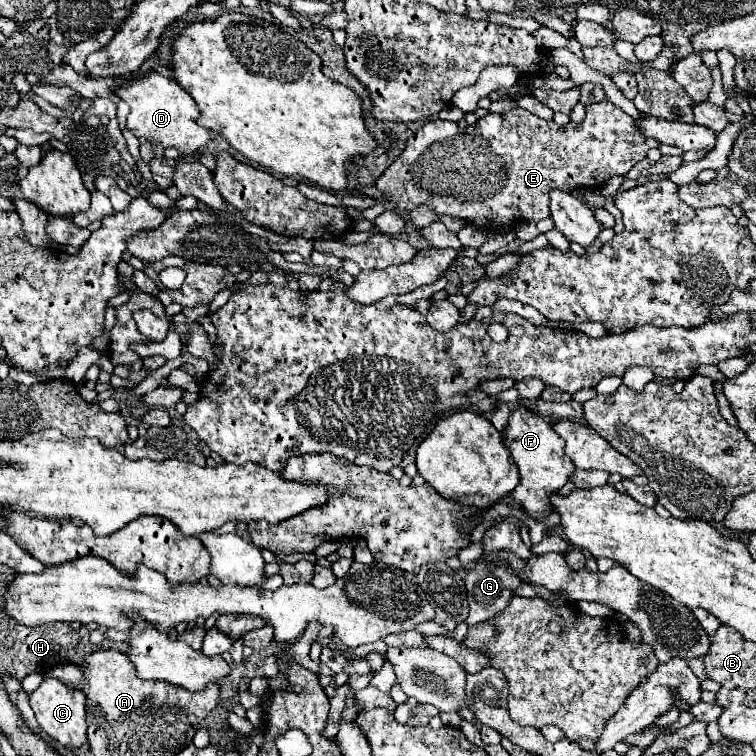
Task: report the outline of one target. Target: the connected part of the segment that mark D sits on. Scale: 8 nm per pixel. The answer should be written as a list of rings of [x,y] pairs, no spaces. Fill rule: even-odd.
[[[149,73],[137,81],[133,81],[127,87],[121,87],[119,97],[129,105],[129,115],[127,115],[127,129],[135,137],[143,137],[147,141],[161,141],[163,147],[173,147],[177,149],[183,157],[191,155],[199,149],[203,149],[213,137],[211,131],[201,127],[197,123],[199,109],[193,97],[181,89],[181,85],[165,75],[159,73]]]

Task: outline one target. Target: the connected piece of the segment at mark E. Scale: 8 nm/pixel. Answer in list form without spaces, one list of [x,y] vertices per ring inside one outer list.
[[[611,101],[587,105],[587,111],[589,115],[581,123],[569,123],[567,127],[539,119],[521,107],[507,113],[489,113],[465,129],[453,121],[431,119],[413,137],[409,137],[405,151],[379,177],[381,195],[387,199],[387,207],[399,213],[411,213],[425,205],[437,215],[459,217],[479,229],[493,227],[493,233],[513,231],[523,221],[537,223],[547,219],[549,193],[555,187],[563,191],[569,191],[571,187],[599,189],[611,177],[625,175],[637,161],[645,159],[651,147],[659,147],[657,139],[645,137],[637,129],[637,121]]]

